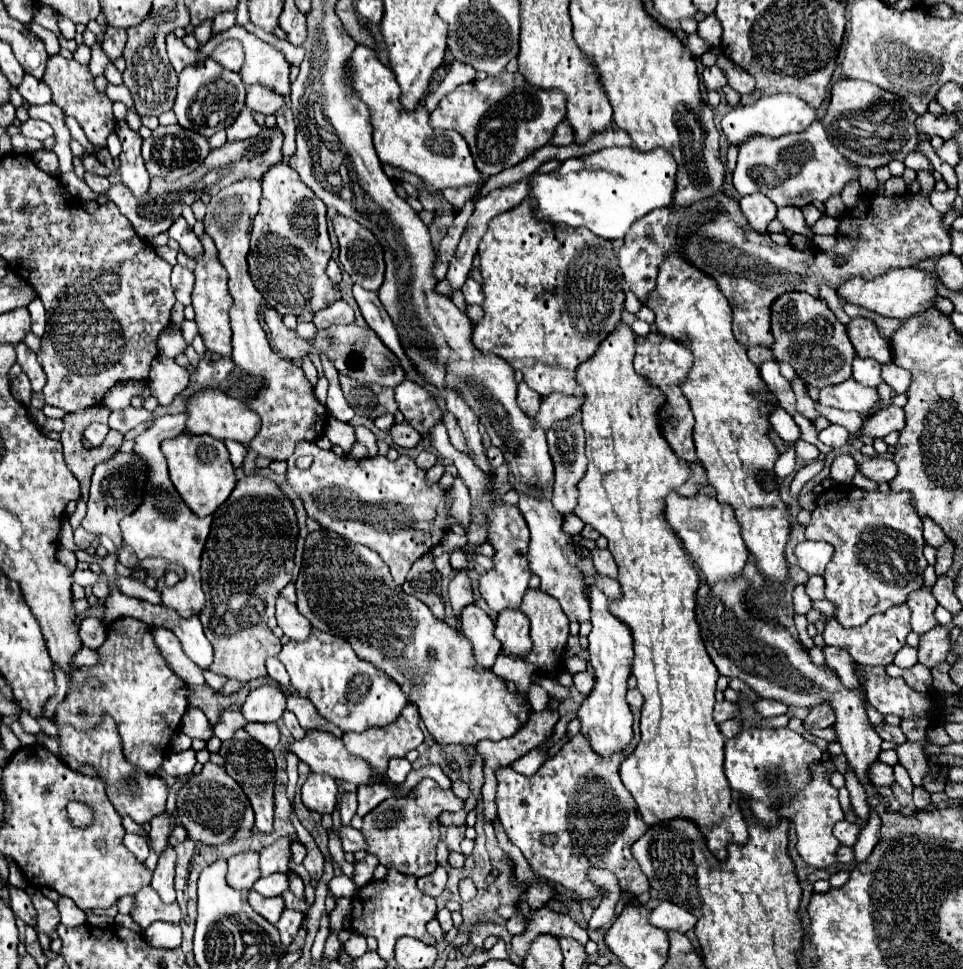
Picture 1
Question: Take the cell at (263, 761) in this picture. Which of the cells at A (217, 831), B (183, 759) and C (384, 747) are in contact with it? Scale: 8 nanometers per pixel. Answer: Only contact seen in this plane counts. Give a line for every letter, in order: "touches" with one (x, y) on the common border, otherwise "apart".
A: touches (243, 793)
B: apart
C: apart

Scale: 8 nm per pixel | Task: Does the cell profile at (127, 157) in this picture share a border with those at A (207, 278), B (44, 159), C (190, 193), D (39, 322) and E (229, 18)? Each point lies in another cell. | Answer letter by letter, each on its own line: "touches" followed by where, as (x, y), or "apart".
A: apart
B: apart
C: touches (131, 190)
D: apart
E: apart

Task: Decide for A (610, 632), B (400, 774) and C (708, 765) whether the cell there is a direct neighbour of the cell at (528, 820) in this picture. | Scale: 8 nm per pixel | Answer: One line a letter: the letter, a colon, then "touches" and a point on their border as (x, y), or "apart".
A: touches (593, 750)
B: apart
C: touches (632, 796)

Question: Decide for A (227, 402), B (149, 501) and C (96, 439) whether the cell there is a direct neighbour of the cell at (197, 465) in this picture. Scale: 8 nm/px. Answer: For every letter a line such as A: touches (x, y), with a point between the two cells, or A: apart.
A: touches (204, 434)
B: touches (171, 480)
C: apart

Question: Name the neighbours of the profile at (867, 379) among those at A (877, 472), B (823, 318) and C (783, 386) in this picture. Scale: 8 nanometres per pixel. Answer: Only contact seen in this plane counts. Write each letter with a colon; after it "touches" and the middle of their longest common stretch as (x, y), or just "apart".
A: apart
B: touches (851, 365)
C: apart

